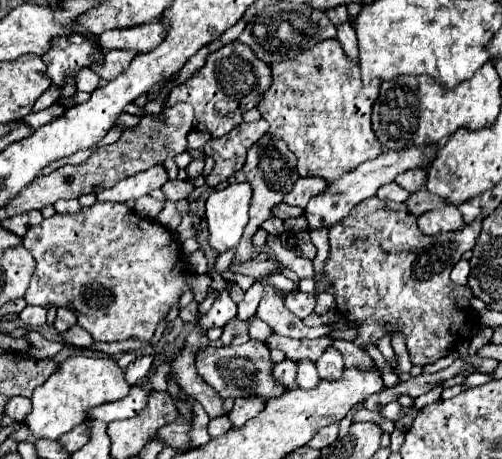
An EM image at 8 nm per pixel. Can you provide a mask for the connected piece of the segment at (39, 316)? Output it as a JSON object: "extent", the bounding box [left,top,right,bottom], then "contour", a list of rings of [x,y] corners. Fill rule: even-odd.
{"extent":[18,306,46,328],"contour":[[[26,306],[18,316],[28,328],[38,328],[46,324],[46,308],[44,306]]]}

